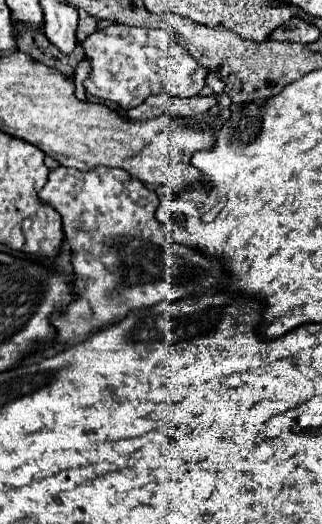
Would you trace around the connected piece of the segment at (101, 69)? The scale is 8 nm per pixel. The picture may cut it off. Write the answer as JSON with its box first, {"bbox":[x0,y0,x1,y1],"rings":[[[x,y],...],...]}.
{"bbox":[85,24,207,110],"rings":[[[111,24],[93,32],[85,42],[85,56],[91,60],[91,76],[85,80],[85,90],[101,100],[119,104],[123,110],[135,108],[151,94],[197,96],[205,86],[207,70],[199,66],[185,48],[175,42],[169,30],[149,30]]]}

